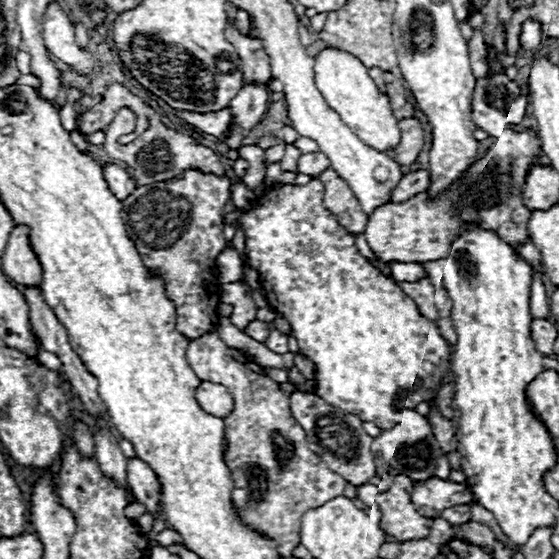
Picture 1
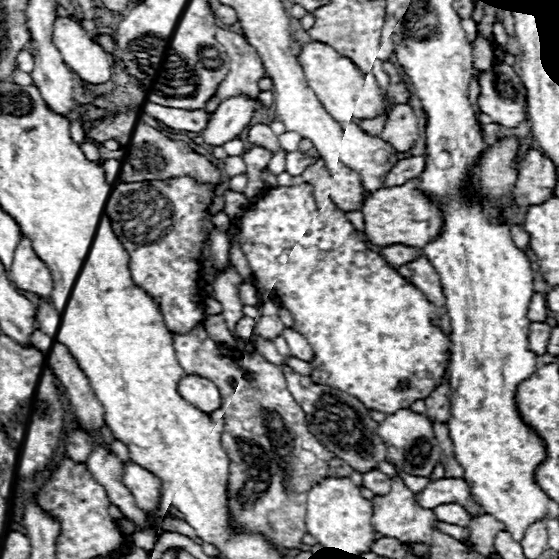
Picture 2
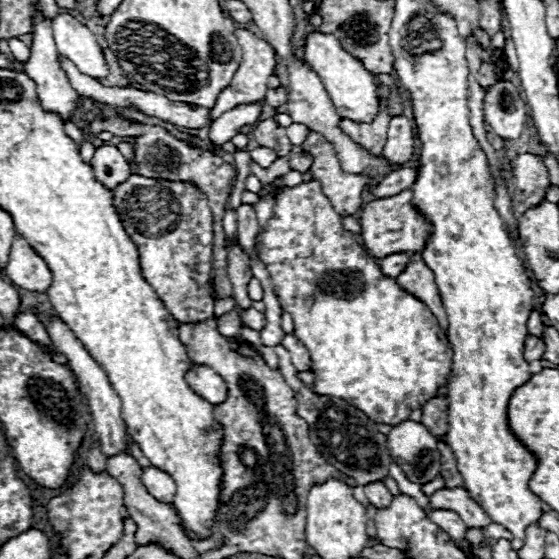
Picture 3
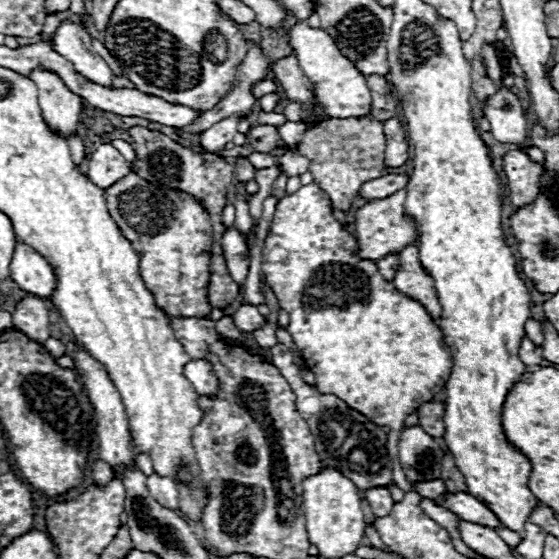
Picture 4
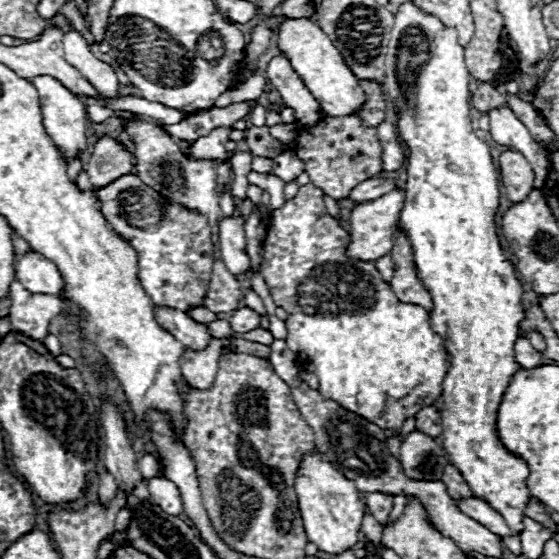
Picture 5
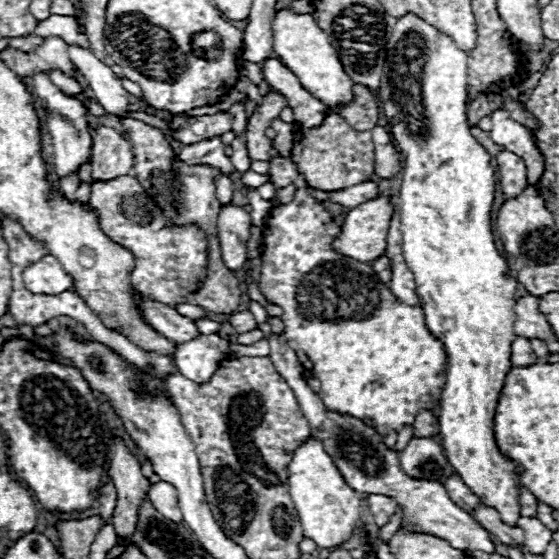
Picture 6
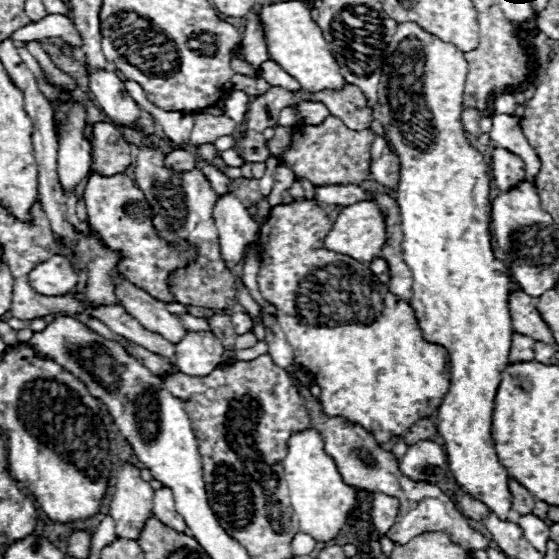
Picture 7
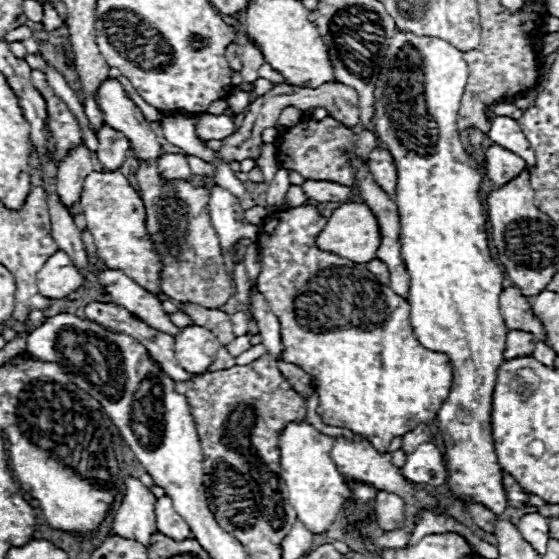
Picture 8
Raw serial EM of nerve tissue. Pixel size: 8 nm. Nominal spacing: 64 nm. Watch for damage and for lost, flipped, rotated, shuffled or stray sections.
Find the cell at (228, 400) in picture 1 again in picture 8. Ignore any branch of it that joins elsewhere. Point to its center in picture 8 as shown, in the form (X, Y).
(195, 347)

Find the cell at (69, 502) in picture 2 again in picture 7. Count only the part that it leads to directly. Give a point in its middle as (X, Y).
(80, 542)

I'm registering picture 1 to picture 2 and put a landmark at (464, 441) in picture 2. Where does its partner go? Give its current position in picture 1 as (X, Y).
(467, 442)

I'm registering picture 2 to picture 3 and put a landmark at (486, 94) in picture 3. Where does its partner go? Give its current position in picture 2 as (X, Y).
(485, 85)

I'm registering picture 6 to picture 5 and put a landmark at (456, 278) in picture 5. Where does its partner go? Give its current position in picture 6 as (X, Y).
(456, 278)

